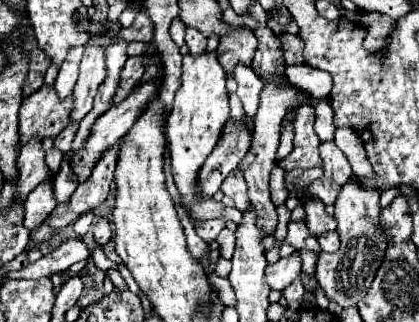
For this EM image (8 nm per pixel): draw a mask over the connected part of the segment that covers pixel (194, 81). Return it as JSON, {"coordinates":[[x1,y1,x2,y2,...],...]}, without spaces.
{"coordinates":[[187,52,183,56,183,66,181,66,181,86,175,92,175,102,167,118,165,134,167,134,167,144,171,152,171,164,173,164,173,178,179,188,179,194,183,198,183,206,189,210,191,220,211,220,211,218,223,218,223,220,233,220,241,222,241,212,237,208,227,208,221,202,215,202,211,198,207,200,197,200,193,194,195,190,195,180,201,164,205,158,211,154,215,148,217,140,223,134,223,126,229,118,229,92,225,88,225,70,217,60,217,52,207,52,203,56,191,56]]}

